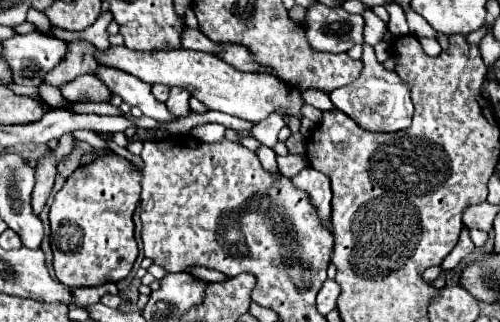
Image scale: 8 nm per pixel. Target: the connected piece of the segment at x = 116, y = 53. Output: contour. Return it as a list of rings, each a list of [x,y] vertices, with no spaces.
[[[125,45],[119,47],[111,47],[105,53],[95,51],[95,57],[99,63],[107,65],[107,67],[115,67],[121,69],[125,73],[131,73],[135,77],[139,77],[141,81],[155,85],[179,85],[187,91],[191,91],[191,95],[195,99],[199,99],[201,103],[205,103],[209,109],[217,109],[223,113],[229,113],[233,117],[251,121],[251,123],[259,123],[263,119],[267,119],[271,113],[277,113],[281,117],[297,117],[301,119],[301,107],[305,105],[301,91],[295,91],[293,87],[287,87],[287,83],[275,79],[273,75],[263,75],[263,73],[243,73],[237,71],[235,67],[231,67],[229,63],[225,63],[223,59],[219,59],[217,55],[211,53],[199,53],[199,51],[131,51]]]

